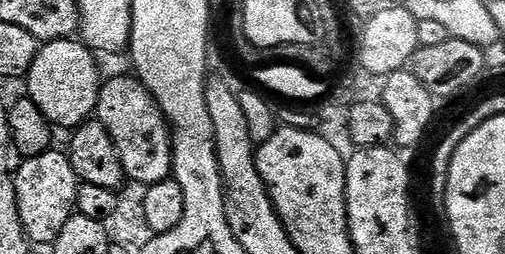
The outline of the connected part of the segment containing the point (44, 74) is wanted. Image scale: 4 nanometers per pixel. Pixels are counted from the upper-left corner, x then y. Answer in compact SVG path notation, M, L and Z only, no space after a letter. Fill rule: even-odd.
M79 39L41 44L26 78L26 93L53 126L60 128L61 125L67 131L72 131L95 114L102 84L96 61L97 54Z

